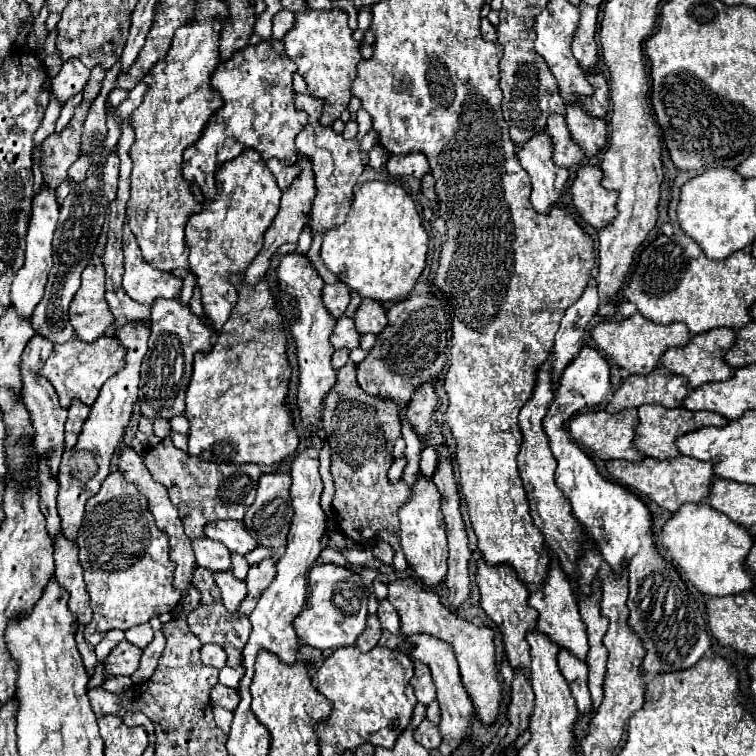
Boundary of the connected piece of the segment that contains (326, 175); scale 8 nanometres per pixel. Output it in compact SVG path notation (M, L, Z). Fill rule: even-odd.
M296 92L294 94L294 106L298 110L308 112L308 116L310 116L308 124L296 136L296 148L298 148L298 152L310 156L310 160L314 164L314 174L316 174L316 198L314 198L312 210L310 210L312 212L312 230L314 232L326 232L328 228L342 224L346 220L356 180L358 180L358 176L362 174L362 168L364 168L358 144L372 129L372 120L368 112L360 108L357 111L358 135L352 140L344 140L332 128L322 128L318 124L318 118L322 115L322 100Z

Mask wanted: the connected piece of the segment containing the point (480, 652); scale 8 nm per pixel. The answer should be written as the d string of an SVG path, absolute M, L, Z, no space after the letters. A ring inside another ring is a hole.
M400 578L394 582L388 582L388 600L390 604L394 604L394 608L400 614L400 624L402 624L402 634L404 636L412 636L418 632L426 632L432 634L440 640L446 640L456 654L458 666L460 666L460 676L464 682L464 688L468 690L480 720L484 724L492 724L494 718L498 716L498 704L500 704L500 682L496 680L496 658L494 658L494 632L490 628L480 628L468 620L464 620L462 616L458 616L456 612L452 612L450 608L446 608L440 602L440 594L420 586L416 580L412 578Z

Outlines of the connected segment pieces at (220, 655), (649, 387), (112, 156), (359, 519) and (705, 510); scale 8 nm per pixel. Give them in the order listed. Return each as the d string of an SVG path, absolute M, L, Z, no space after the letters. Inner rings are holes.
M206 644L202 646L202 662L208 664L208 666L214 666L214 668L224 668L226 666L226 652L222 646L216 646L216 644Z
M656 366L646 376L628 376L610 398L606 412L614 414L624 408L638 408L642 404L660 404L664 408L682 406L682 398L688 394L686 378L672 374Z
M110 152L106 160L102 162L102 182L104 182L104 194L108 200L116 198L116 186L118 186L118 154Z
M348 362L338 370L336 384L332 388L338 396L326 396L322 400L322 430L326 432L326 442L330 444L330 456L332 466L330 474L334 478L334 500L332 508L338 516L338 528L342 534L350 536L356 544L366 546L380 528L388 528L398 534L398 510L400 506L410 498L410 486L398 482L396 486L388 484L388 468L392 466L392 448L394 442L400 438L400 416L398 416L398 404L394 400L382 400L380 396L370 396L364 392L356 382L356 364Z
M706 502L682 504L682 508L662 526L660 550L668 564L674 566L684 582L694 584L702 594L710 596L728 596L754 588L752 578L744 570L750 546L752 536L728 516L710 508Z

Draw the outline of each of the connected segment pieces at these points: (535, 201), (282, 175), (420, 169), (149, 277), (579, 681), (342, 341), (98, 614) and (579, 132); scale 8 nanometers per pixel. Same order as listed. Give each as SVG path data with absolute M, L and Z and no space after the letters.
M546 132L534 134L526 144L516 148L522 168L532 180L532 206L538 212L548 212L562 196L562 188L568 180L568 170L558 168L552 162L552 140Z
M268 160L266 162L268 164L268 168L270 168L270 172L274 174L274 178L276 178L276 182L278 182L278 186L280 186L280 190L284 192L290 184L292 184L292 180L300 174L300 168L298 168L298 164L282 164L280 160Z
M410 152L406 156L390 156L386 166L390 174L408 174L414 178L422 178L426 172L430 172L426 156L422 156L420 152Z
M128 224L124 226L122 252L124 252L122 286L132 300L136 300L140 304L152 304L156 298L176 298L176 296L180 296L182 280L178 276L170 276L170 274L154 270L142 258L142 252L140 252L136 238L130 232Z
M560 648L558 666L560 666L560 672L566 678L570 690L572 690L572 696L574 696L574 700L578 704L580 714L586 714L590 710L590 706L592 706L590 692L588 692L588 686L586 686L586 680L588 680L586 662L578 660L576 656L570 656L570 652L566 652L566 648Z
M348 316L336 318L336 326L334 326L334 332L330 336L330 344L334 348L348 348L348 350L352 350L352 348L358 346L358 342L360 342L360 334L356 332L352 318L348 318Z
M112 472L102 482L98 494L94 494L86 502L86 516L82 520L82 528L78 530L78 546L80 546L80 564L84 568L84 578L88 584L90 606L94 610L94 618L86 624L84 634L90 644L98 644L104 634L112 628L128 630L140 622L148 622L154 616L170 612L174 604L180 600L180 592L172 588L174 580L174 562L170 558L170 542L166 532L158 530L154 518L148 510L146 498L136 490L134 484L126 482L120 472Z
M574 100L574 104L566 104L566 124L572 140L586 152L586 156L594 156L606 146L606 122L602 118L590 116L582 108L580 100Z

